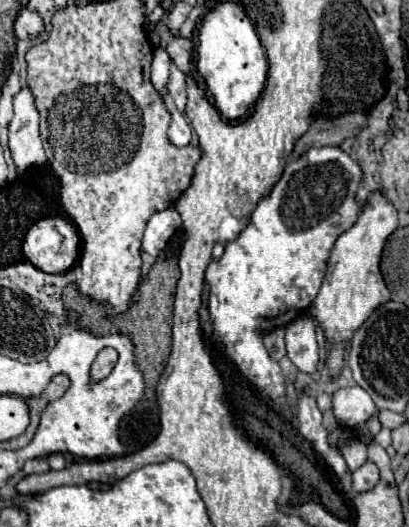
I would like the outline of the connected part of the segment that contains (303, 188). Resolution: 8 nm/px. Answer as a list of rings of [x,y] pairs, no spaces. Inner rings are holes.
[[[339,147],[309,149],[297,161],[287,163],[281,179],[261,197],[259,205],[251,213],[249,225],[239,233],[235,241],[225,245],[221,259],[211,259],[205,281],[209,285],[209,317],[213,323],[213,337],[221,345],[223,353],[235,363],[239,373],[247,377],[259,389],[265,389],[269,397],[285,405],[285,385],[279,365],[269,357],[263,345],[263,332],[287,325],[301,309],[313,305],[335,239],[355,223],[361,207],[355,203],[355,191],[361,179],[361,169]]]

